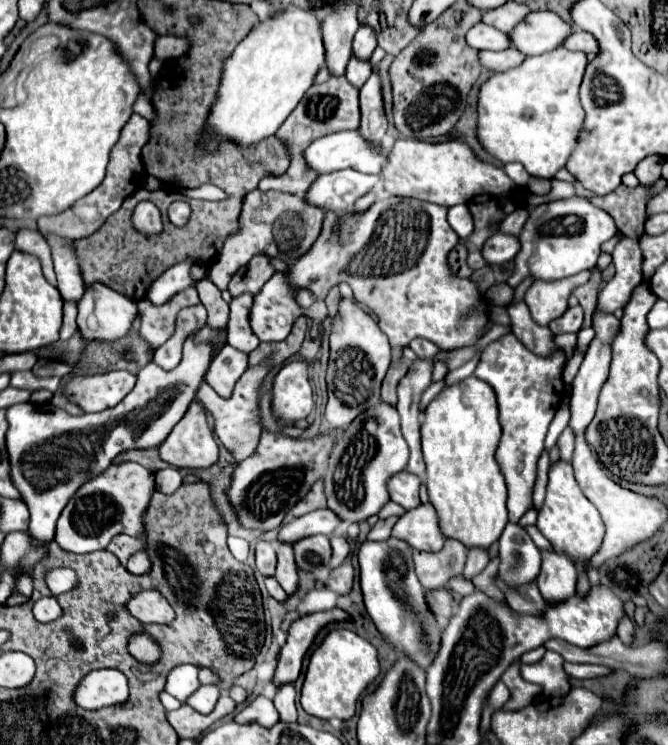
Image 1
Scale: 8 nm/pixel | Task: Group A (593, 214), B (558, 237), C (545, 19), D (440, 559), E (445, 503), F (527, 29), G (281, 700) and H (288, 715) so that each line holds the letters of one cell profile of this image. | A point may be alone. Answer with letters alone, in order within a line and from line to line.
A B
C F
D
E
G H

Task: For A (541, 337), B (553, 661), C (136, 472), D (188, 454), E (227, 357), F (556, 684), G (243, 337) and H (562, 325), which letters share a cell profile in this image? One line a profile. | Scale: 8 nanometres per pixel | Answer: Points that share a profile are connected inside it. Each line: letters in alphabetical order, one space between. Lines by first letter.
A
B F
C
D
E
G
H

